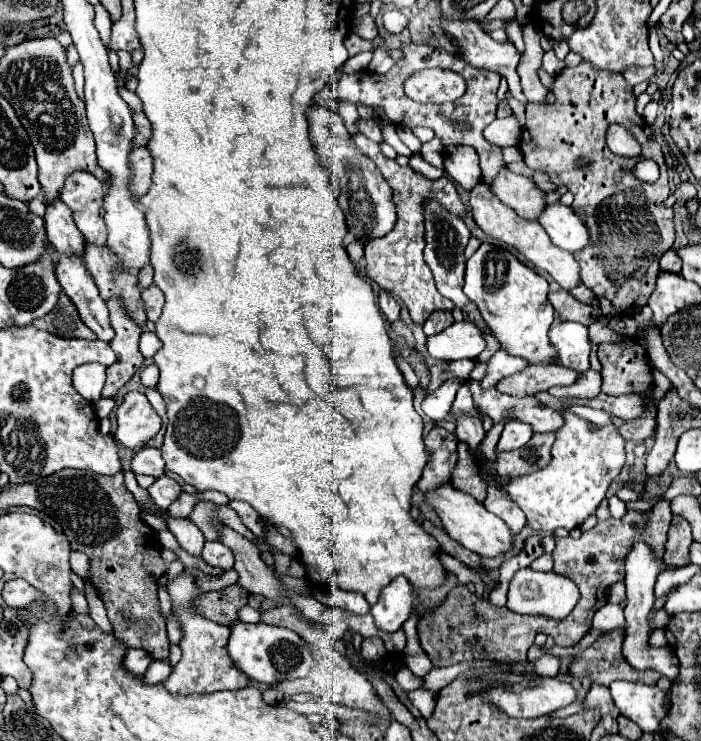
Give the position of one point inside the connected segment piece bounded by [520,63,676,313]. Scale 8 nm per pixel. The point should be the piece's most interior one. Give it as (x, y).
(629, 228)

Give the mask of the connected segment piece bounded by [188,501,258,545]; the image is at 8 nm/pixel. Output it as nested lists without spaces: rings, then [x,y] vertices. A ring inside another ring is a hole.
[[[202,501],[194,507],[194,511],[188,517],[200,527],[200,531],[206,535],[208,541],[220,541],[222,527],[226,525],[230,529],[238,529],[238,533],[244,535],[254,545],[258,543],[258,537],[240,521],[238,513],[228,505],[216,505],[210,501]]]

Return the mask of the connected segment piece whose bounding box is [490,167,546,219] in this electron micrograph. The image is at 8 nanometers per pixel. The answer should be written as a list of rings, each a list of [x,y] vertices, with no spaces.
[[[506,167],[500,169],[500,175],[496,175],[490,189],[524,219],[536,219],[546,205],[542,199],[544,193],[532,183],[532,179],[516,175]]]

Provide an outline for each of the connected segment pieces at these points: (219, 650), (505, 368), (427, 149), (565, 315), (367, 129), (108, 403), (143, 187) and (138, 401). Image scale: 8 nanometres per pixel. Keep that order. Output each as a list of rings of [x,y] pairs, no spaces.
[[[180,575],[168,585],[168,593],[172,597],[172,609],[178,613],[180,625],[184,629],[184,639],[180,643],[182,649],[182,659],[180,663],[172,669],[170,677],[162,683],[172,695],[208,695],[214,691],[224,691],[224,689],[242,689],[248,683],[248,677],[238,671],[226,651],[230,627],[212,623],[204,617],[198,617],[196,613],[188,611],[192,599],[198,595],[192,577],[190,575]]]
[[[496,351],[492,355],[492,359],[488,361],[488,375],[482,379],[482,387],[492,387],[496,385],[502,377],[512,375],[516,371],[522,371],[524,367],[528,367],[524,363],[524,359],[520,357],[512,357],[506,351]]]
[[[434,137],[432,141],[424,143],[422,145],[422,157],[430,163],[430,165],[436,165],[436,167],[442,167],[442,157],[444,157],[444,145],[438,137]]]
[[[564,289],[550,293],[550,303],[554,305],[554,309],[560,313],[560,317],[564,321],[578,321],[588,325],[590,321],[596,319],[596,311],[590,305],[584,305],[580,301],[576,301],[572,295],[568,295]]]
[[[360,119],[360,131],[362,131],[368,139],[372,139],[372,141],[376,141],[376,143],[382,141],[380,125],[378,125],[374,119],[370,119],[370,121],[362,121],[362,119]]]
[[[102,397],[102,399],[94,405],[96,415],[98,415],[100,419],[102,419],[102,417],[108,417],[114,407],[116,407],[116,401],[114,401],[114,399],[106,399],[106,397]]]
[[[146,145],[134,149],[132,165],[134,165],[134,191],[136,195],[146,195],[152,177],[152,155]]]
[[[130,391],[122,405],[118,407],[118,429],[114,437],[128,449],[140,451],[146,439],[152,439],[160,427],[162,419],[146,399],[142,391]]]

